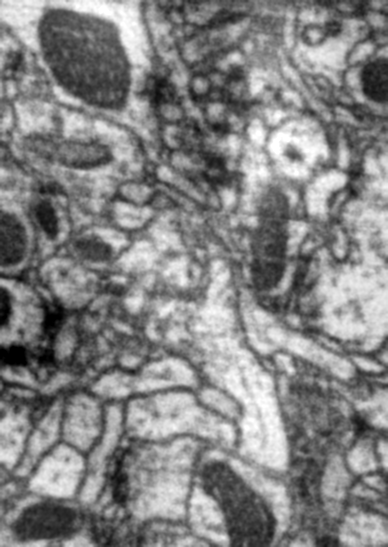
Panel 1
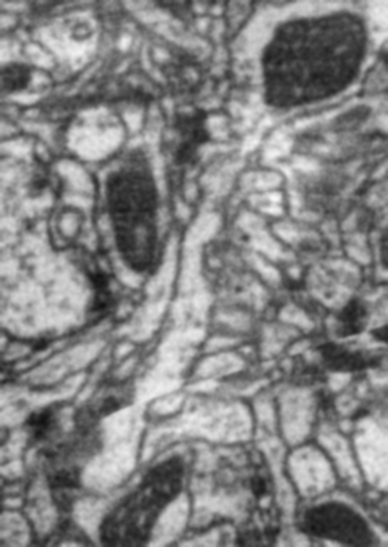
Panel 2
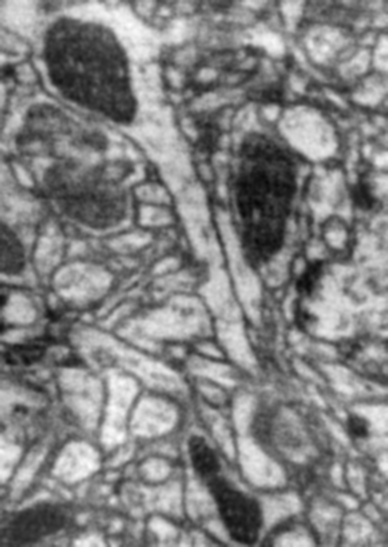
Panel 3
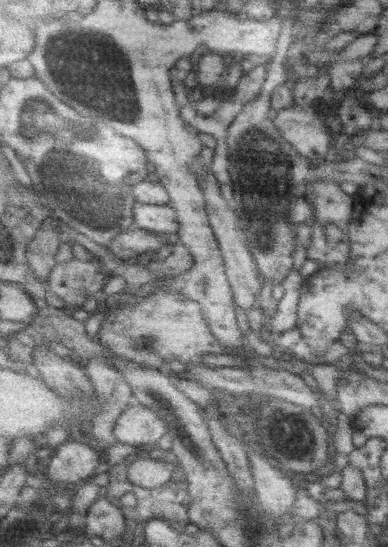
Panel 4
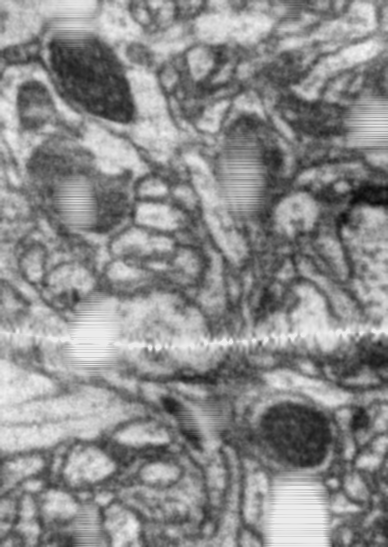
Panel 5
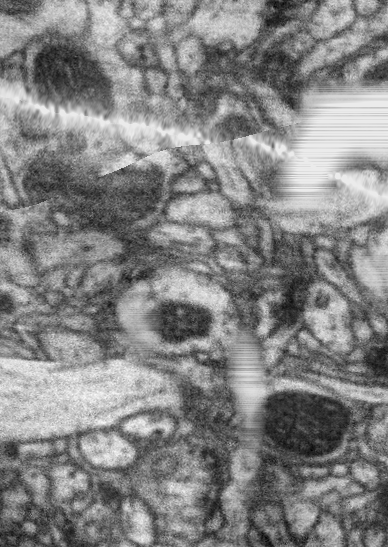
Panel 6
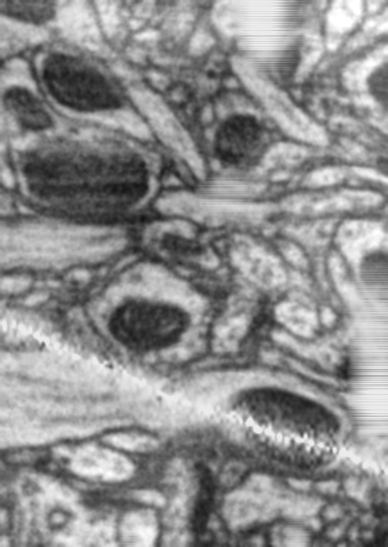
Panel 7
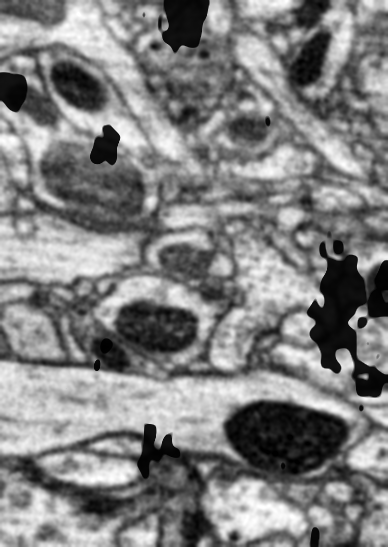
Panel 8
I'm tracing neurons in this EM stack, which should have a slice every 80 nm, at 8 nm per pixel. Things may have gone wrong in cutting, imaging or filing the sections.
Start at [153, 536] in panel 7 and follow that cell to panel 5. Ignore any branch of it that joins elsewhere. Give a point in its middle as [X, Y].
[125, 527]

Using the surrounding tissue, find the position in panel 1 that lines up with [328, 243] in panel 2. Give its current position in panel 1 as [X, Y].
[78, 244]

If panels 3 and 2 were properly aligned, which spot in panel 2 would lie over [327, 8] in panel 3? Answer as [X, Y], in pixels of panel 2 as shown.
[71, 4]

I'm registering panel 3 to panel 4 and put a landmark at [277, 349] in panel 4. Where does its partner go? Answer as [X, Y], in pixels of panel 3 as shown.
[277, 348]

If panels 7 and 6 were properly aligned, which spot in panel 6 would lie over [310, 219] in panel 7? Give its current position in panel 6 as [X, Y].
[339, 223]

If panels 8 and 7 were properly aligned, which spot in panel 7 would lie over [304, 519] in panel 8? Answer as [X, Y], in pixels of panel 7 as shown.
[318, 516]

